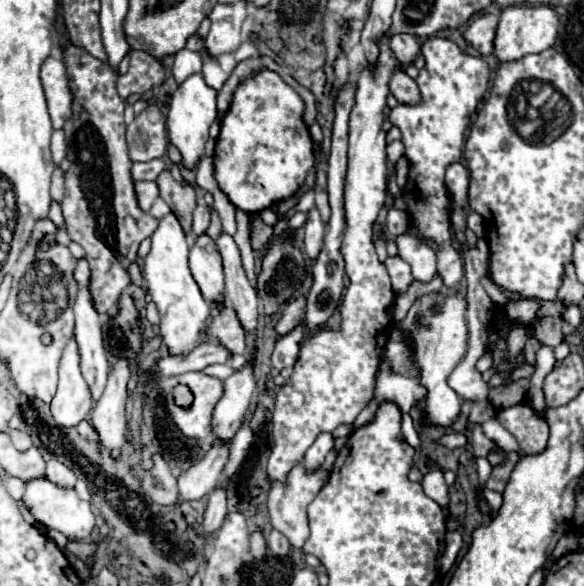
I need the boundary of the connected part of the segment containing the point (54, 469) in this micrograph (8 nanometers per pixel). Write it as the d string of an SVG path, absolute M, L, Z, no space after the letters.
M49 461L47 463L47 475L45 477L59 487L75 487L75 479L77 479L75 473L59 461Z

